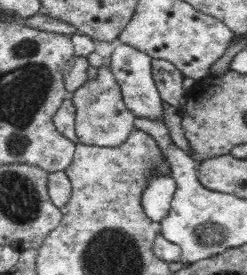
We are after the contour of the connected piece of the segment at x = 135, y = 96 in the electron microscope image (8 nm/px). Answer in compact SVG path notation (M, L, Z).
M120 44L115 48L110 59L109 67L117 85L121 89L123 102L127 109L133 113L138 123L152 125L155 121L161 121L166 128L163 107L165 102L162 101L153 79L152 58L137 49L131 48L131 46Z

